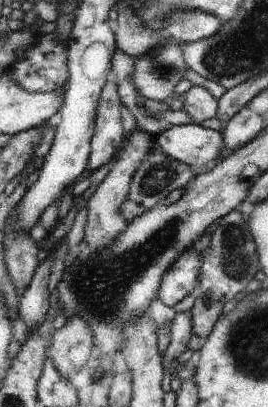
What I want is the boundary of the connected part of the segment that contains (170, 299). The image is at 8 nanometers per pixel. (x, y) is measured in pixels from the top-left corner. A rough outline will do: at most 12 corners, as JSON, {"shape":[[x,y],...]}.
{"shape":[[192,248],[164,276],[158,299],[173,307],[199,282],[206,251]]}

